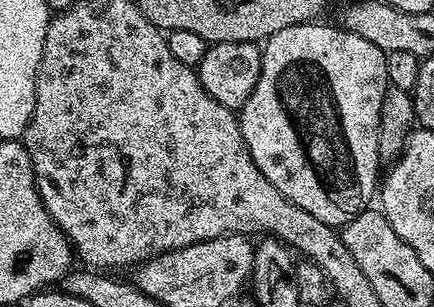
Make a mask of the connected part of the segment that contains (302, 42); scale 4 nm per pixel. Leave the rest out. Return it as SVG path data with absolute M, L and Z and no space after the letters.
M305 22L299 26L280 28L271 38L266 39L261 47L262 67L260 68L260 80L256 80L256 88L252 88L252 96L241 108L240 121L242 123L242 135L246 141L248 152L264 172L267 180L283 194L292 204L304 208L304 212L312 212L316 220L324 220L324 224L341 228L347 222L351 222L358 214L371 205L370 197L375 197L376 187L380 182L380 163L378 160L378 129L380 128L380 100L384 100L384 92L387 88L386 80L386 53L376 44L368 44L364 36L356 36L352 32L342 29L341 25L322 26L318 22Z

